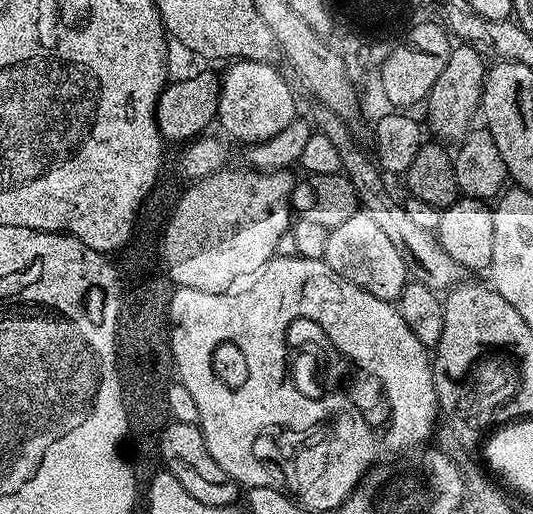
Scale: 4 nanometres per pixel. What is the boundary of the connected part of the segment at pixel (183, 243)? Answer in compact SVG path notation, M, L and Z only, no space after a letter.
M222 169L207 177L188 184L189 188L181 195L181 200L173 207L165 232L159 235L159 259L170 280L177 287L199 289L203 293L224 295L232 283L240 281L244 275L256 276L269 260L277 255L279 237L291 231L291 196L294 176L284 171L229 171Z

